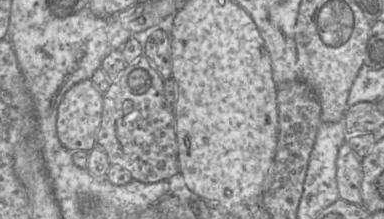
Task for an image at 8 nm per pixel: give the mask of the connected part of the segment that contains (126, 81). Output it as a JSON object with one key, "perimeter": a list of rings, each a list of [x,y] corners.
{"perimeter":[[[142,54],[133,63],[126,65],[119,79],[110,84],[103,95],[102,119],[96,142],[105,149],[110,164],[121,166],[133,179],[143,183],[169,180],[179,172],[175,115],[166,106],[164,82],[155,66]]]}

